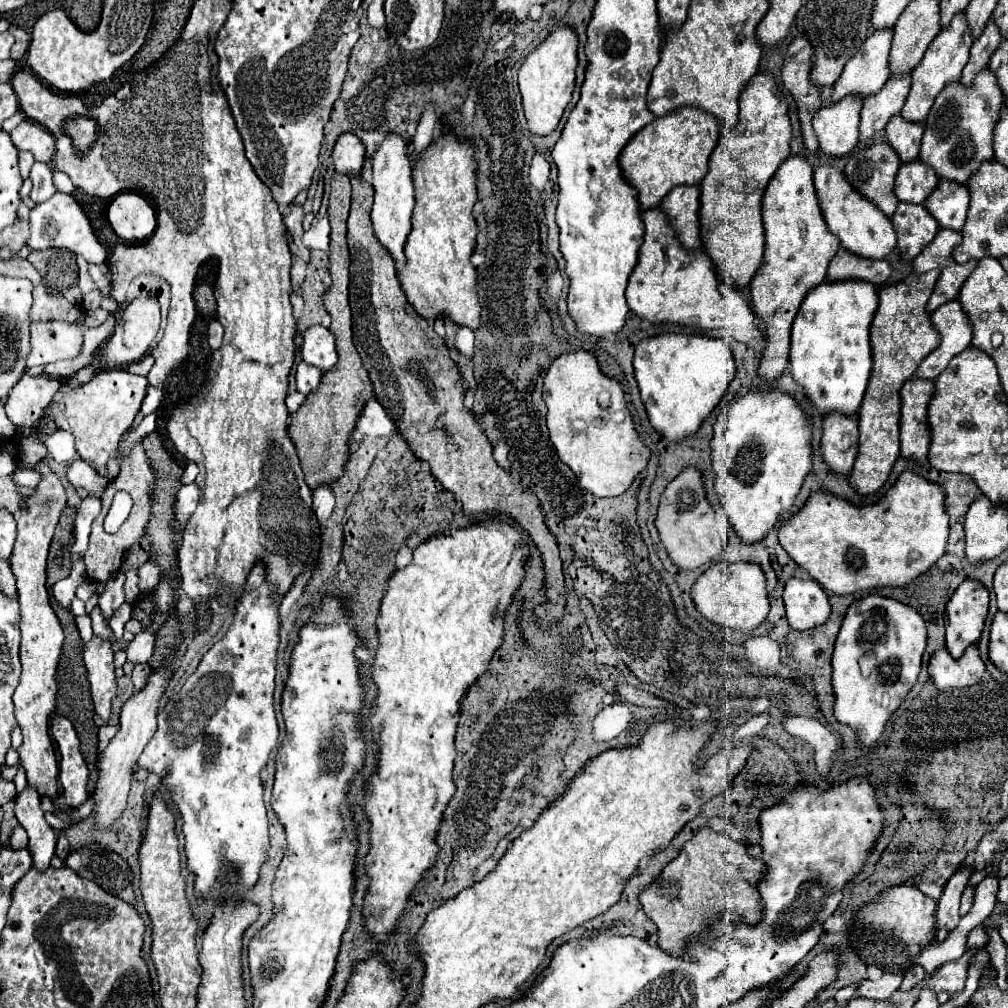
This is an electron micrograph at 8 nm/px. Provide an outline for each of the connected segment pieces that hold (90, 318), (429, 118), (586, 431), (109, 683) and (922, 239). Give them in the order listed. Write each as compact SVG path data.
M99 308L97 311L88 311L84 324L86 326L97 326L97 324L101 324L101 322L110 315L111 313L107 310L103 310L103 308Z
M427 108L419 120L419 126L417 126L417 132L413 136L413 154L411 158L415 160L423 150L429 148L429 144L433 142L433 136L435 136L435 124L437 124L437 114Z
M585 350L569 352L551 362L543 382L543 400L547 404L545 420L549 434L553 436L557 456L563 464L567 464L573 470L579 486L595 496L617 496L625 492L627 484L633 482L635 472L639 472L639 452L649 452L649 450L643 446L633 428L633 420L625 404L625 394L621 384L613 378L607 378L599 370L599 364L593 354Z
M93 636L83 646L83 652L97 720L99 724L107 724L111 716L111 698L115 696L115 666L113 666L111 640Z
M901 202L891 216L893 228L897 232L897 248L905 262L911 262L937 234L939 226L933 216L915 204Z

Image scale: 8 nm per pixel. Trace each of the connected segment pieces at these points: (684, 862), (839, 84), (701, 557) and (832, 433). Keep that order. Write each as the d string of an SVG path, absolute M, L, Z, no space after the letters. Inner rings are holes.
M699 828L679 850L661 874L639 892L639 902L649 920L657 926L657 946L673 956L681 952L689 934L701 932L705 922L731 912L737 918L755 922L761 916L757 882L763 878L763 862L747 856L743 844L711 828Z
M879 30L863 42L859 52L843 68L841 78L835 82L831 104L837 104L847 96L865 100L883 88L883 84L889 80L891 38L891 30Z
M687 468L667 486L659 504L655 528L671 562L681 570L695 570L703 564L709 564L721 552L721 538L715 530L713 510L705 500L705 488L699 470Z
M827 414L823 420L821 456L835 474L849 474L857 456L859 430L857 416Z

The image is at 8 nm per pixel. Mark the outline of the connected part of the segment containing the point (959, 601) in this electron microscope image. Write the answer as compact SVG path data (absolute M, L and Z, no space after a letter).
M963 580L947 602L947 650L957 660L971 644L977 644L989 612L989 592L981 582Z

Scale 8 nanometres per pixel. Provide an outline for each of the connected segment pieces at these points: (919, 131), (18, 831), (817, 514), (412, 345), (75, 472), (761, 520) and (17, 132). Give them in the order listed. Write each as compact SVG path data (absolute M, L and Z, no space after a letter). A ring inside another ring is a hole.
M893 116L891 122L885 128L885 138L891 144L891 148L897 152L903 164L915 162L919 148L921 148L921 138L923 138L923 124L911 124L905 122L901 116Z
M21 826L13 828L13 834L11 834L11 842L9 844L11 844L13 850L19 850L19 848L25 848L27 846L27 834L25 834L25 830Z
M909 470L877 504L865 508L855 508L827 492L815 492L803 510L781 526L779 544L829 594L903 588L945 554L949 518L943 502L943 488Z
M351 176L351 186L353 204L347 222L347 242L351 252L349 300L353 310L353 338L363 368L373 382L375 398L399 428L415 458L429 464L431 474L455 496L467 518L475 518L479 512L505 512L531 536L541 552L545 572L543 594L547 598L547 602L535 606L533 616L539 628L547 632L561 620L565 608L565 582L559 548L543 522L539 500L521 484L513 482L511 474L493 460L493 448L487 436L475 424L473 414L463 406L465 390L457 364L449 356L443 338L439 338L429 322L407 302L395 264L373 234L373 186L357 176Z
M77 458L69 470L67 470L67 478L73 486L87 490L89 496L93 498L101 498L103 490L107 488L109 480L105 476L101 476L99 472L95 472L91 466L87 466L87 462L83 462L81 458Z
M779 388L749 390L739 396L725 412L719 414L715 424L715 436L711 440L713 470L715 470L715 492L727 510L729 520L737 536L745 544L761 542L777 524L781 512L789 512L793 506L805 476L811 470L811 424L807 422L801 408L791 396Z
M23 120L17 128L11 130L11 140L17 150L27 150L35 156L35 160L51 162L55 154L55 138L47 128L39 126L33 120Z

